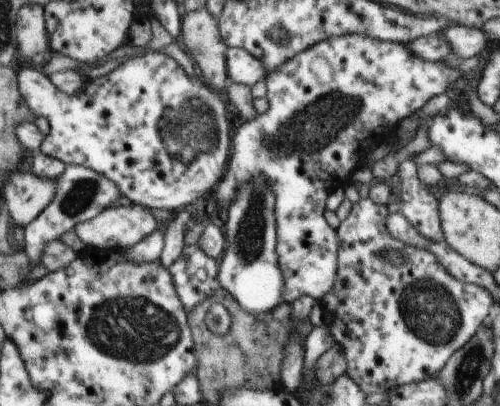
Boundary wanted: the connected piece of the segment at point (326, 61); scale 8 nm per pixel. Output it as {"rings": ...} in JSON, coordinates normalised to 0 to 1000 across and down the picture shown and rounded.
{"rings":[[[702,81],[646,96],[614,116],[530,190],[540,268],[474,318],[454,426],[434,461],[434,490],[438,505],[454,515],[462,495],[470,495],[474,461],[494,451],[506,431],[530,431],[550,475],[554,631],[568,685],[564,729],[572,746],[582,749],[604,729],[640,744],[670,700],[676,591],[672,569],[658,559],[648,534],[650,490],[658,475],[704,448],[704,429],[730,411],[730,387],[746,357],[792,333],[800,300],[838,273],[866,239],[894,229],[902,204],[922,212],[922,190],[920,172],[898,165],[888,150],[850,150],[834,140],[814,106],[758,101]]]}

